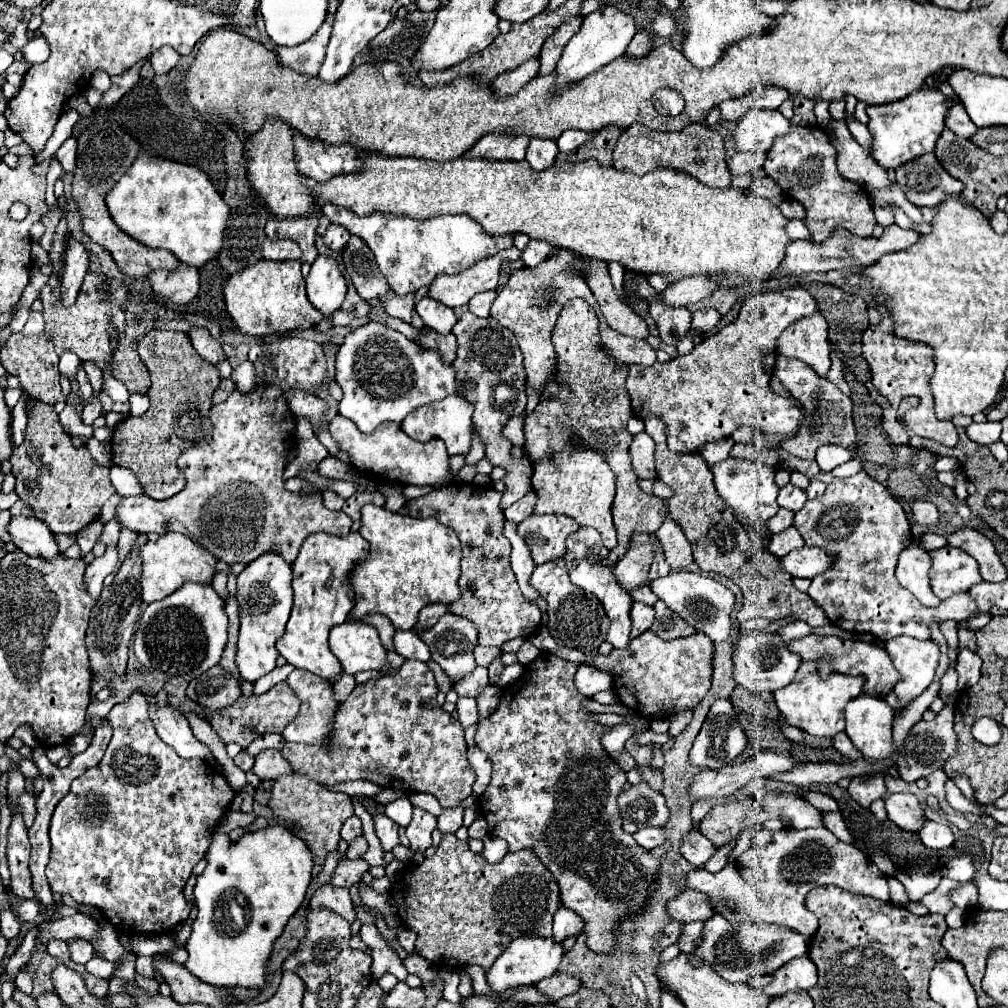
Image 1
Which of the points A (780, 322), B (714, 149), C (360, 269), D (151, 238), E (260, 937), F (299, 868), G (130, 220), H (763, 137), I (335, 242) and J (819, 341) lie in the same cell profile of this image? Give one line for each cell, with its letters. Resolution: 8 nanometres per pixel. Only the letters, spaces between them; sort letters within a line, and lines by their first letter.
A
B
C
D G
E F
H
I
J

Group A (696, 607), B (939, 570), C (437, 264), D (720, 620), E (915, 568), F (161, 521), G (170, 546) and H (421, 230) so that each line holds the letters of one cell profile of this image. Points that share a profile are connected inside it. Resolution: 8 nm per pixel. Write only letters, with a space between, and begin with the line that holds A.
A D
B
C H
E
F
G

